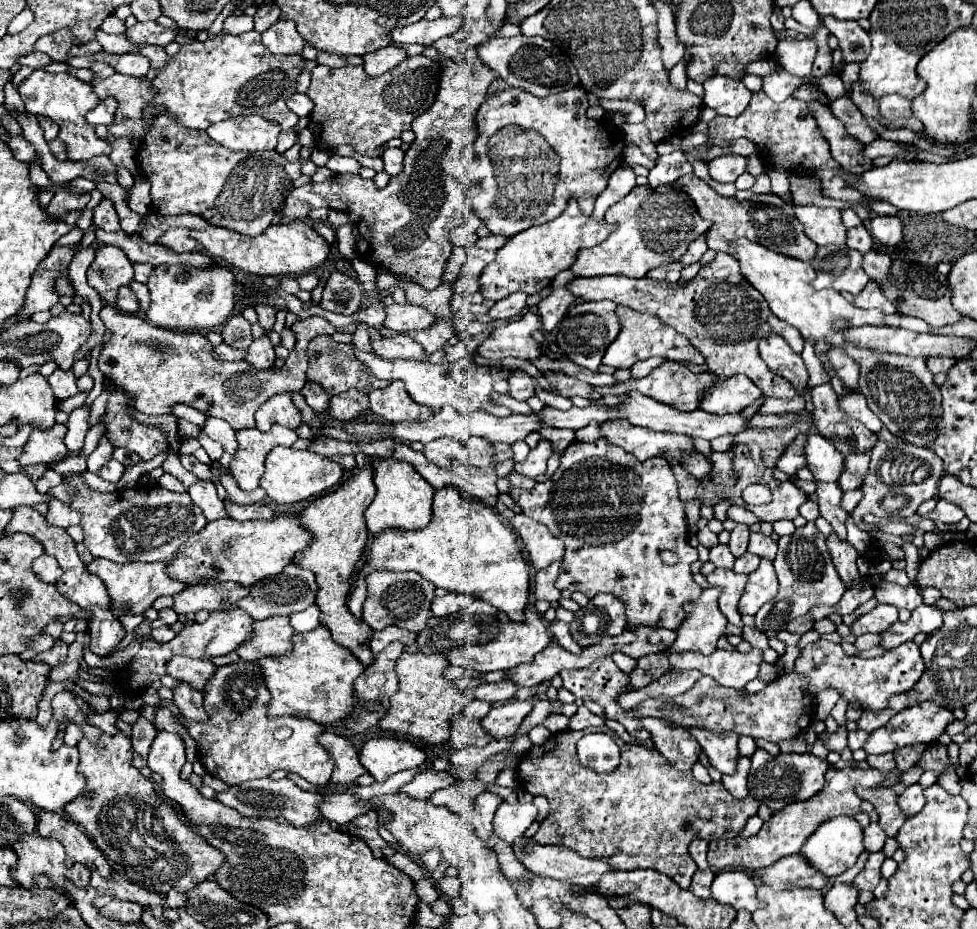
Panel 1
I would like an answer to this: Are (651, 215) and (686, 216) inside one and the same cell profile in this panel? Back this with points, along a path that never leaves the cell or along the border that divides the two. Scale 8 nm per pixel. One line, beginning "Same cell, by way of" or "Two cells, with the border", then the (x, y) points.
Same cell, by way of (685, 213)

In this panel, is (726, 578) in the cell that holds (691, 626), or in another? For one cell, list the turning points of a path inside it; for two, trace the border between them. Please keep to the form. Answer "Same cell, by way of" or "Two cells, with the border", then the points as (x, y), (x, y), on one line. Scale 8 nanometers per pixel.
Two cells, with the border (711, 586), (722, 588), (719, 606), (729, 622)

